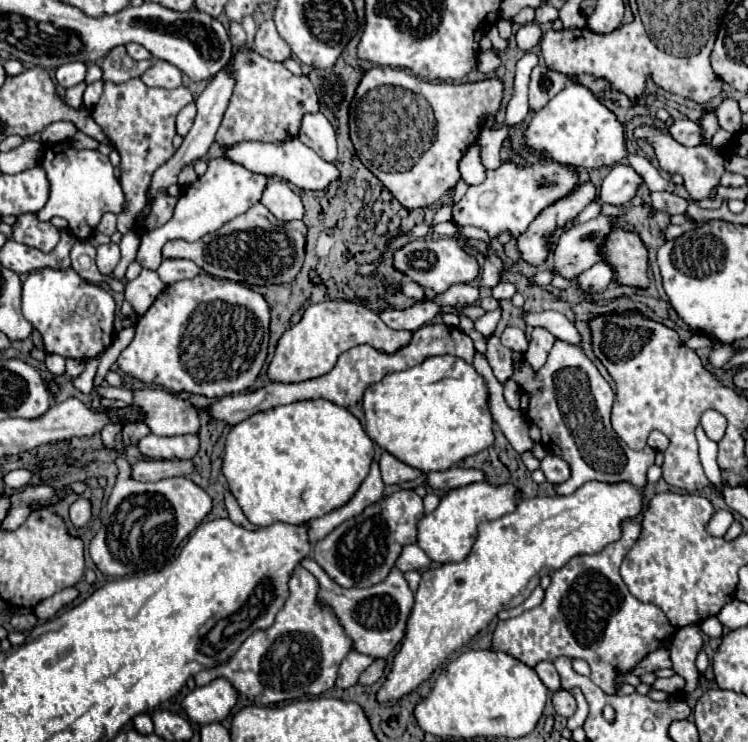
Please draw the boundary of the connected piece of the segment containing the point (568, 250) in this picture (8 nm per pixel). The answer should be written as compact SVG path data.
M597 216L595 220L567 230L555 246L553 272L567 280L577 280L581 272L589 270L601 260L599 244L615 224L619 224L617 218Z

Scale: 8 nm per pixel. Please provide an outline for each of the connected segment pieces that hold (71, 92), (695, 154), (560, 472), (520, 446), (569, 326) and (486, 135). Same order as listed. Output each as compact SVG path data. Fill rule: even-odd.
M79 82L77 86L73 86L73 88L69 88L67 92L65 92L65 104L67 106L71 106L71 108L75 108L75 110L85 110L85 104L83 104L83 92L85 92L85 82Z
M649 126L635 128L635 138L645 138L653 144L657 160L659 160L663 170L667 170L669 174L681 174L683 176L683 180L685 180L683 184L685 184L685 188L687 188L687 192L691 194L693 200L707 198L709 192L719 184L719 178L725 172L723 170L723 154L713 146L701 144L701 146L695 146L695 148L689 148L689 146L679 144L675 138L671 138L667 134L661 134L661 130L649 128Z
M547 454L543 460L541 460L541 470L545 472L545 478L547 482L551 484L561 484L569 478L569 466L567 462L563 462L561 458L553 456L553 454Z
M477 352L475 362L473 362L475 370L485 378L487 382L487 392L489 392L489 410L493 414L493 420L499 424L499 428L503 430L505 438L511 442L511 446L523 454L525 450L533 450L533 454L541 460L547 452L543 446L535 446L535 442L529 438L527 434L527 420L521 414L521 410L511 410L505 404L503 398L503 384L499 384L499 380L495 380L489 362L485 360L485 356L481 356Z
M541 312L541 314L525 314L525 322L533 328L545 328L549 330L555 338L565 340L573 346L581 346L581 334L577 332L577 328L573 326L573 322L569 322L563 314L559 312Z
M487 116L485 122L483 122L483 128L481 128L481 134L479 134L479 144L483 146L481 160L483 160L483 164L485 164L489 170L499 168L499 164L501 164L499 152L501 152L503 140L507 138L507 128L503 128L503 130L493 130L493 128L491 128L493 124L495 124L495 118Z

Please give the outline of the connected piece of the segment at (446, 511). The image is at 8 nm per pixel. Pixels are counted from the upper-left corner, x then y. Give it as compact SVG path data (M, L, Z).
M479 482L479 484L469 484L463 488L449 490L441 498L439 506L417 522L417 544L421 550L427 552L431 562L437 562L437 564L459 562L471 550L471 544L475 542L477 526L481 522L497 520L513 512L517 498L519 498L519 492L513 484L493 486L489 482Z

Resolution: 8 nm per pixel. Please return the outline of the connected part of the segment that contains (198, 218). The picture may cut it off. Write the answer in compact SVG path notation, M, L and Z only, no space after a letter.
M217 158L217 160L209 160L209 168L207 172L193 182L191 186L185 188L185 194L179 198L173 218L151 230L145 232L141 236L141 246L137 252L137 262L141 264L141 268L149 268L149 270L157 270L163 256L161 256L161 248L175 238L189 238L189 242L195 242L199 238L203 238L209 232L215 232L217 228L221 228L223 224L227 224L229 220L233 220L235 216L247 212L253 204L257 204L261 200L263 188L267 184L265 176L259 176L255 172L249 172L247 168L243 168L241 164L235 164L227 158Z

